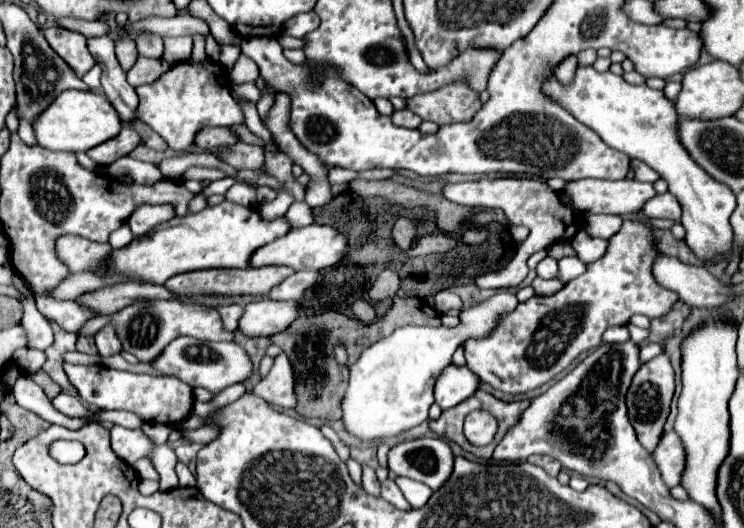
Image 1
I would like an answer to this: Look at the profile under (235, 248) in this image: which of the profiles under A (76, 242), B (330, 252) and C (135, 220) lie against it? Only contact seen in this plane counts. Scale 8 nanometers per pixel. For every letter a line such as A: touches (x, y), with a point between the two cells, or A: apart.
A: touches (102, 259)
B: touches (265, 244)
C: touches (145, 232)

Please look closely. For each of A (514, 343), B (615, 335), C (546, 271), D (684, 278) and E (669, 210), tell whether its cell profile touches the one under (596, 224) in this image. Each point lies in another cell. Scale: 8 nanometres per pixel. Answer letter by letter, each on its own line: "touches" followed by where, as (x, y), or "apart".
A: touches (617, 230)
B: apart
C: apart
D: apart
E: apart

